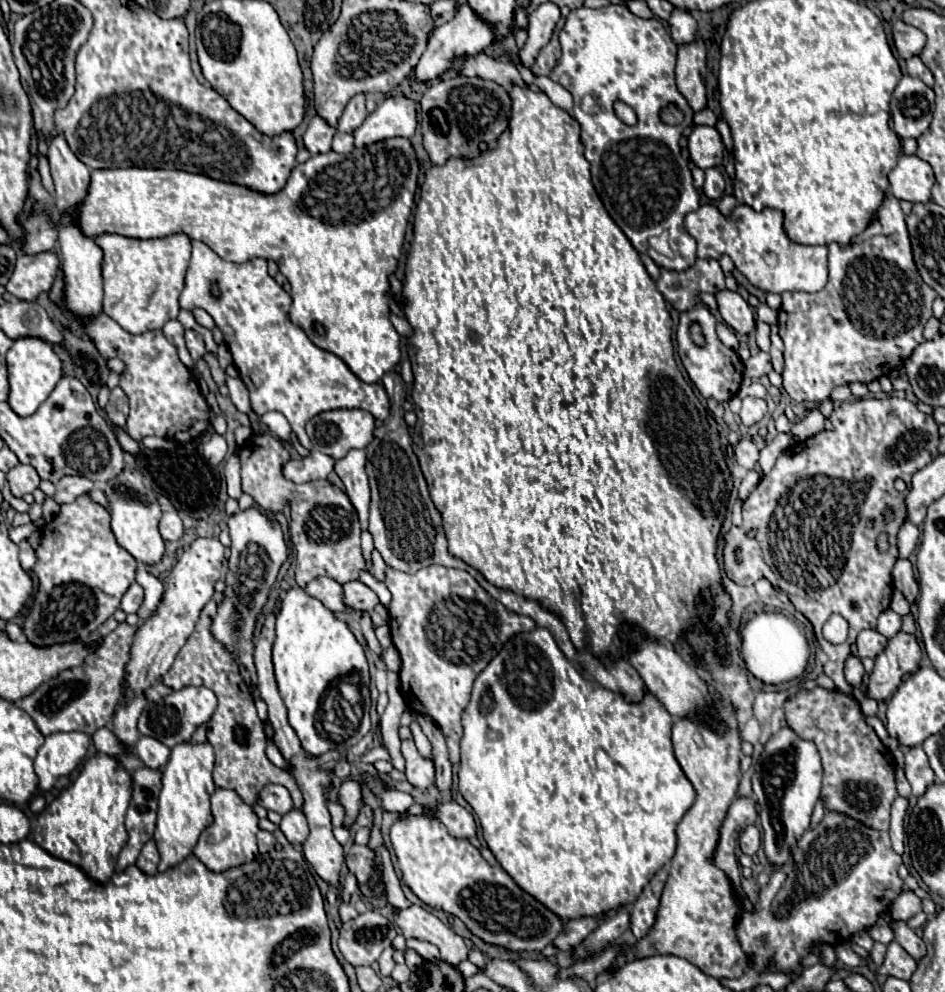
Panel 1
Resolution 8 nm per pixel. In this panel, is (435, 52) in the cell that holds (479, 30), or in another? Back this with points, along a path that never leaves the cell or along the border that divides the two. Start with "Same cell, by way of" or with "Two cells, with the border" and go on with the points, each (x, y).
Same cell, by way of (456, 41)

